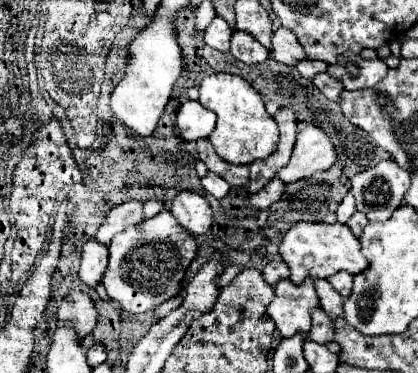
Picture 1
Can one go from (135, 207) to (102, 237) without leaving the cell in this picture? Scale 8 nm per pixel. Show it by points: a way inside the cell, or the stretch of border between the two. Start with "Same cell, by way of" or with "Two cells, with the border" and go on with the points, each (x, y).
Same cell, by way of (118, 220)

